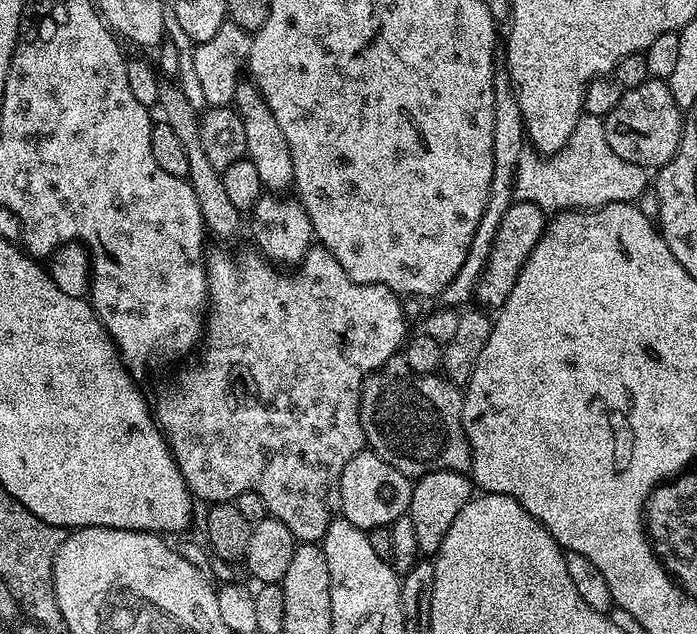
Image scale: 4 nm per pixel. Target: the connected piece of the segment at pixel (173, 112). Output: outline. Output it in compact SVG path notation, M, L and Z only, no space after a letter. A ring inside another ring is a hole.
M164 82L160 86L160 103L158 112L161 112L163 123L169 124L174 129L174 134L182 142L182 150L186 150L186 162L190 165L187 174L188 185L194 190L194 198L198 198L200 213L204 219L205 229L212 232L220 240L232 240L240 232L242 213L230 203L226 195L224 177L214 166L210 166L210 158L206 158L206 150L202 150L200 137L200 116L194 105L188 101L188 96L180 88L175 88L175 83Z

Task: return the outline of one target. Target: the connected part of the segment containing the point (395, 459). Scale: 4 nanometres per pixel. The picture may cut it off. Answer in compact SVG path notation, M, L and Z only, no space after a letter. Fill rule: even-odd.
M403 355L390 357L378 370L364 377L360 391L360 421L365 445L409 478L432 471L467 473L472 451L464 433L464 397L461 389L440 374L423 376L405 362Z

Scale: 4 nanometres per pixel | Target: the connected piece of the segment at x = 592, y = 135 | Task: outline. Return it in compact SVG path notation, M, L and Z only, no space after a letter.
M581 115L580 121L574 126L574 134L552 156L545 156L535 150L526 150L522 158L518 158L516 171L516 200L525 200L536 204L539 208L555 214L565 210L587 210L601 208L607 204L631 204L650 188L650 176L645 168L634 162L626 162L610 150L610 142L606 142L604 121L599 116Z

